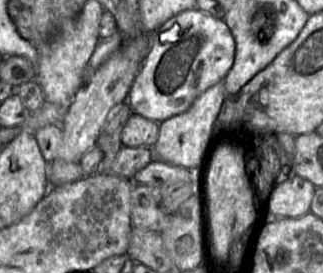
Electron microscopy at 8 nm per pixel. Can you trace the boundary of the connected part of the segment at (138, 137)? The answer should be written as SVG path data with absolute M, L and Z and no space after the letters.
M132 114L121 132L122 146L152 147L158 140L159 123L138 114Z

